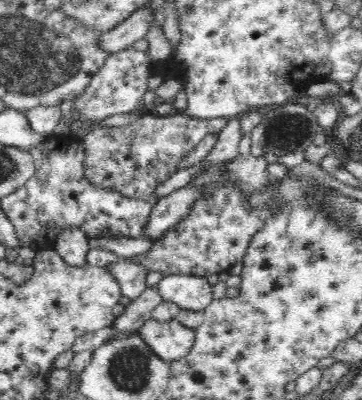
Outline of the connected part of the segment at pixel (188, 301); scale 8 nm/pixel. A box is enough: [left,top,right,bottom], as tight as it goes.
[156,275,216,311]

